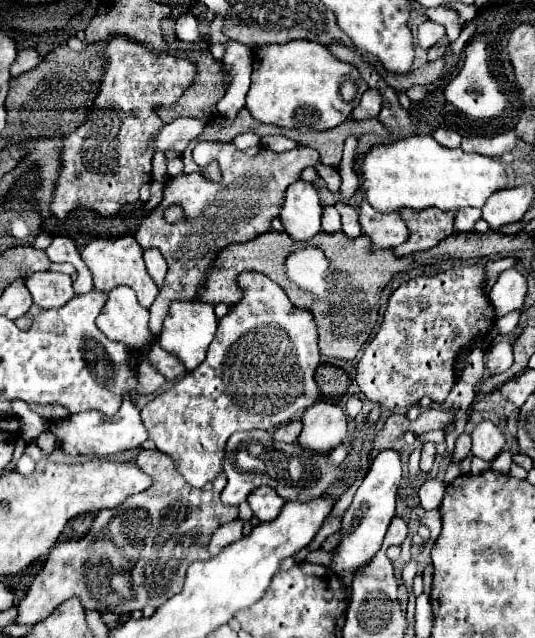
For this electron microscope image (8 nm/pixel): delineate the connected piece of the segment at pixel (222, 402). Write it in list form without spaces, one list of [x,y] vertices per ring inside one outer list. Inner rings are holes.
[[[249,271],[241,273],[237,281],[243,289],[243,301],[233,305],[229,313],[219,319],[219,329],[215,333],[215,341],[211,341],[207,349],[205,361],[141,409],[141,421],[149,433],[149,439],[155,441],[161,453],[167,453],[175,461],[179,473],[193,487],[203,487],[223,473],[221,463],[225,443],[235,431],[273,429],[295,419],[297,413],[305,411],[319,399],[315,369],[321,353],[317,347],[319,339],[313,313],[307,309],[297,309],[285,291],[265,275]]]

